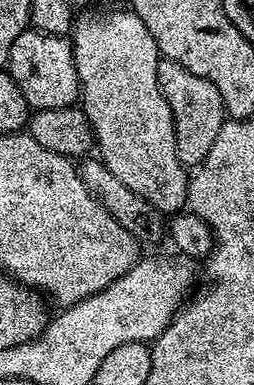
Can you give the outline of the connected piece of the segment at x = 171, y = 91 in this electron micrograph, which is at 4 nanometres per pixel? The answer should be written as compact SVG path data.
M163 58L158 62L158 86L174 118L180 163L185 169L195 169L206 158L206 154L210 154L210 146L214 146L214 138L218 138L218 130L222 130L224 125L226 113L222 94L218 94L218 86L214 86L214 82L206 82L206 78L190 74L186 66L178 66L178 62Z

